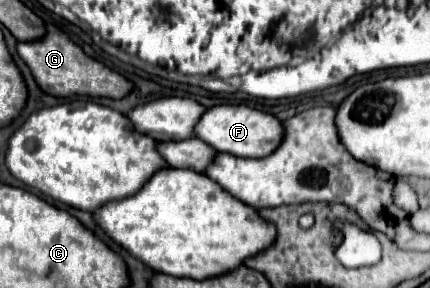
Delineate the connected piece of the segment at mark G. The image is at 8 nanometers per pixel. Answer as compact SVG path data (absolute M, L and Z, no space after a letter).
M46 24L46 36L32 42L16 44L18 56L30 68L36 84L50 96L68 98L68 96L106 96L106 98L122 98L132 90L132 84L120 74L112 72L104 64L88 58L70 38L52 24Z

